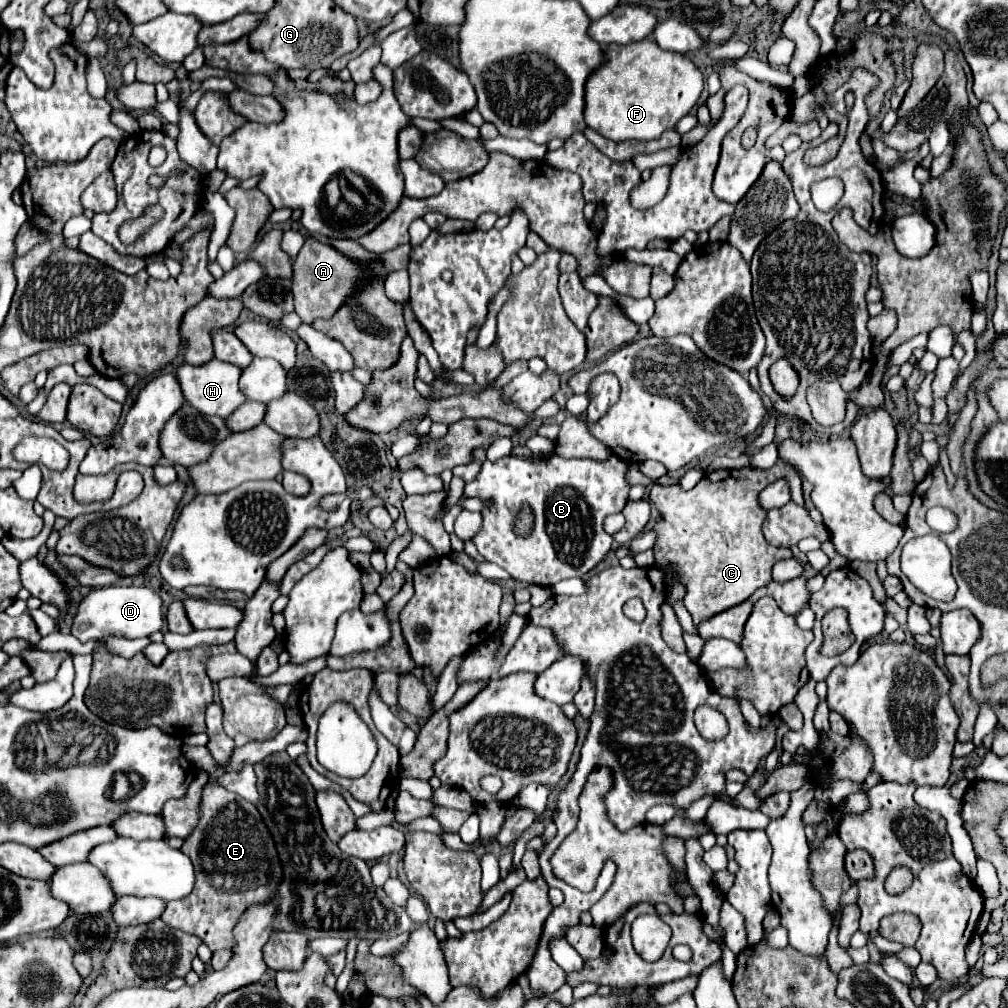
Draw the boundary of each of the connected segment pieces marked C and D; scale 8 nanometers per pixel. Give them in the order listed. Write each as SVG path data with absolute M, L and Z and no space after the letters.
M781 460L769 470L715 470L705 474L691 490L683 490L679 484L655 484L651 488L649 500L661 512L661 520L653 526L657 534L653 546L655 566L663 572L669 588L673 584L685 588L683 602L695 628L699 628L703 620L745 602L755 590L773 580L771 570L775 562L793 558L791 550L769 546L761 532L767 512L757 504L757 494L777 478L787 480L793 502L803 506L801 478Z
M105 586L91 590L87 596L81 598L73 616L71 634L81 642L87 642L89 638L101 638L107 634L139 638L161 630L163 622L165 616L161 608L161 598L155 590L149 590L145 586Z

